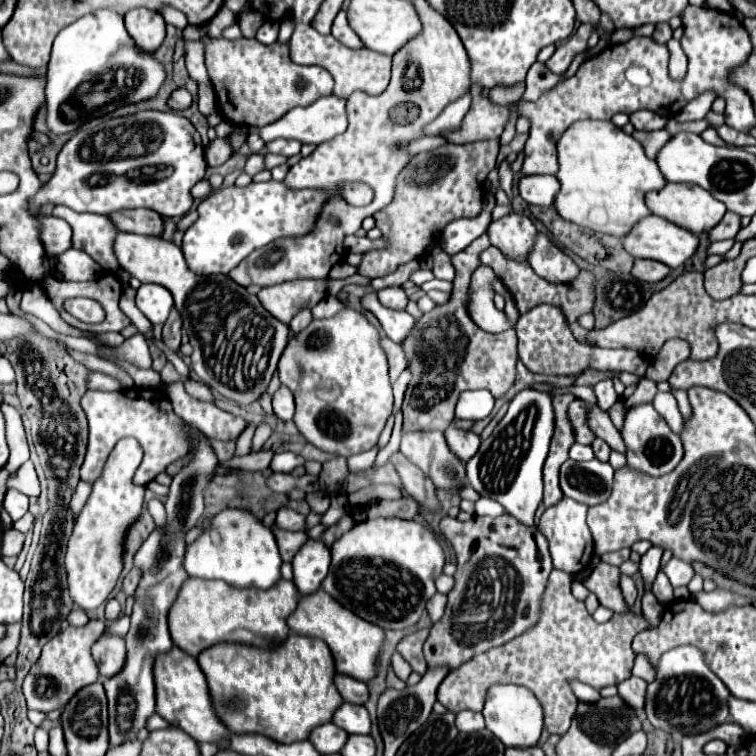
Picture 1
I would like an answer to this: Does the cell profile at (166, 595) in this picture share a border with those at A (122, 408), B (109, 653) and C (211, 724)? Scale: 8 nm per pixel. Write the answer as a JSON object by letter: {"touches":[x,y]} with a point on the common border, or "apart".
{"A":{"touches":[186,436]},"B":{"touches":[123,663]},"C":{"touches":[153,675]}}

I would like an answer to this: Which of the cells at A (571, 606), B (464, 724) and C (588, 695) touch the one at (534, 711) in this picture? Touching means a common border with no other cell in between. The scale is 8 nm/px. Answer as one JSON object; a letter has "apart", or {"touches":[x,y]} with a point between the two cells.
{"A":{"touches":[521,686]},"B":{"touches":[483,718]},"C":"apart"}

